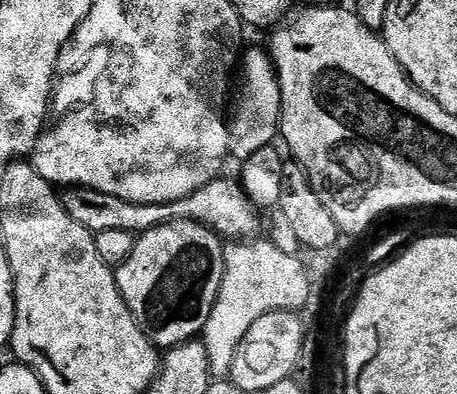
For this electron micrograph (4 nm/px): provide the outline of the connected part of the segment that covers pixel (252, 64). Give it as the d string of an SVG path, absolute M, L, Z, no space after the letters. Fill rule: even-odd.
M264 49L244 51L240 67L241 95L237 98L237 111L229 123L229 148L232 157L244 160L263 146L274 145L279 138L281 125L281 89L277 83L277 71L273 68L272 57Z

